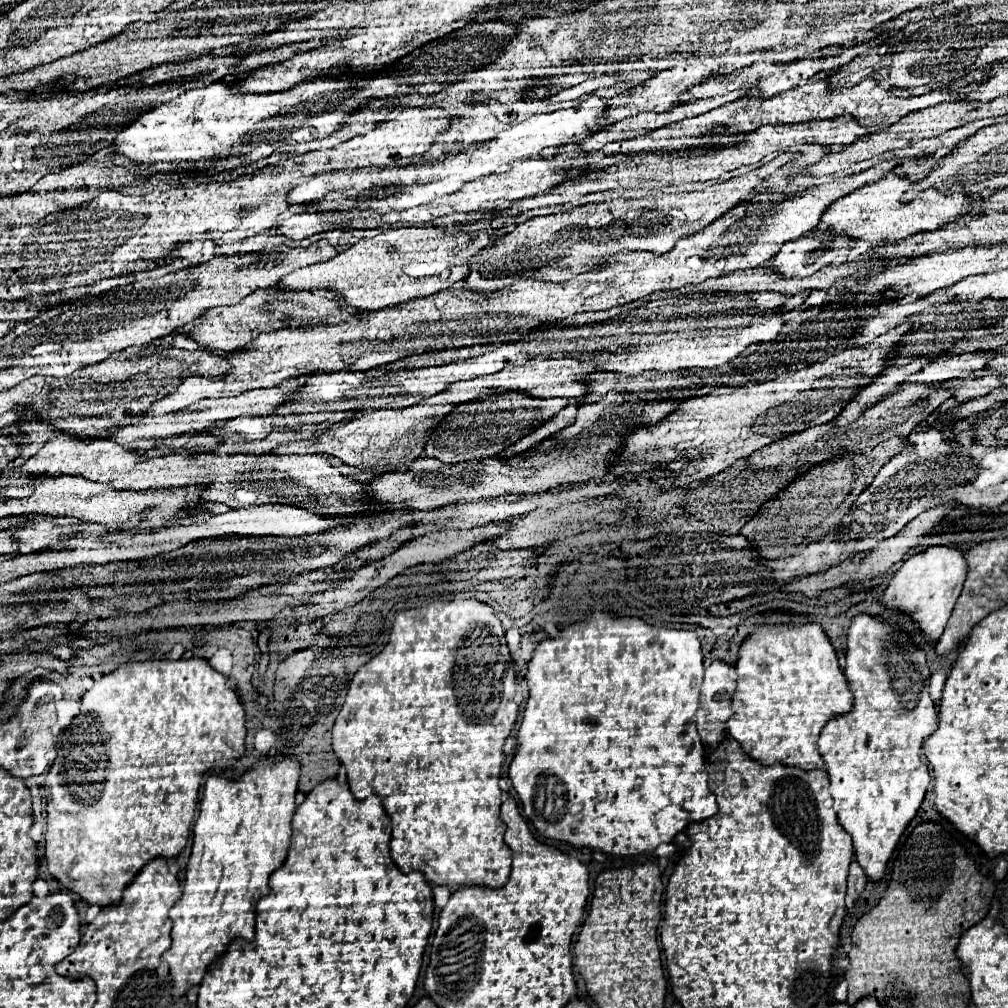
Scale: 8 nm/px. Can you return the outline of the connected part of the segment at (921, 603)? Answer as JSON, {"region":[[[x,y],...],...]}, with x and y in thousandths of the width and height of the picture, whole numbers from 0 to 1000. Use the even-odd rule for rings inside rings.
{"region":[[[923,542],[895,560],[895,563],[887,569],[881,583],[877,585],[875,595],[881,603],[891,603],[901,607],[911,617],[919,635],[929,637],[937,627],[937,621],[942,613],[948,593],[954,587],[958,567],[960,567],[960,558],[958,558],[958,550],[952,544]]]}

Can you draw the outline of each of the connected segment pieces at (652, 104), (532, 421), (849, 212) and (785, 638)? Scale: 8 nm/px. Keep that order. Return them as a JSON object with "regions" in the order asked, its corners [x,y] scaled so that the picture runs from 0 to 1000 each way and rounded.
{"regions":[[[[709,58],[703,63],[689,63],[681,64],[680,66],[669,66],[655,73],[651,73],[649,77],[641,79],[639,83],[611,95],[611,97],[605,97],[603,99],[603,109],[601,109],[601,115],[599,115],[599,123],[609,123],[609,121],[615,121],[623,115],[631,115],[633,111],[639,111],[639,109],[649,109],[649,111],[661,111],[661,109],[667,109],[669,105],[673,105],[675,101],[673,95],[675,93],[685,89],[688,85],[697,81],[704,76],[706,72],[712,68],[713,62]]],[[[520,393],[512,401],[508,397],[470,397],[450,403],[446,411],[438,415],[438,419],[429,427],[425,440],[421,442],[419,452],[435,454],[442,460],[452,460],[460,456],[476,456],[484,452],[492,452],[500,448],[504,442],[514,438],[520,431],[528,431],[540,419],[550,415],[560,403],[562,395],[528,395]]],[[[883,171],[875,179],[855,185],[841,194],[829,198],[813,216],[812,226],[823,228],[825,232],[839,230],[845,236],[861,238],[861,240],[875,240],[875,238],[897,238],[901,234],[907,234],[917,228],[931,228],[937,222],[948,220],[958,212],[974,212],[972,202],[976,196],[972,192],[958,192],[958,190],[946,190],[946,192],[935,192],[927,185],[913,188],[909,196],[903,200],[895,200],[893,196],[905,187],[905,179],[895,173]]],[[[750,619],[750,627],[744,629],[732,645],[730,669],[732,681],[726,690],[728,708],[722,712],[720,722],[730,732],[744,752],[756,758],[788,758],[794,762],[817,762],[817,754],[812,748],[812,728],[815,720],[835,706],[845,702],[845,685],[831,659],[831,651],[823,633],[813,619]]]]}

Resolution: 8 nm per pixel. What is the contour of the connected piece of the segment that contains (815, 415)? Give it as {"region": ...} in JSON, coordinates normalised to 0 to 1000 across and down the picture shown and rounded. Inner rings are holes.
{"region":[[[893,321],[859,343],[847,343],[829,349],[817,359],[804,361],[792,369],[780,369],[764,379],[712,383],[702,393],[687,395],[679,399],[675,407],[659,415],[659,419],[653,419],[645,425],[637,423],[635,427],[627,429],[627,437],[621,438],[613,458],[609,458],[605,466],[609,472],[639,470],[651,468],[667,456],[690,454],[690,462],[679,462],[673,470],[669,470],[669,474],[661,474],[655,478],[657,484],[673,484],[692,474],[708,472],[730,456],[744,452],[746,448],[762,442],[776,433],[823,419],[825,415],[829,415],[829,411],[835,409],[835,405],[843,397],[847,397],[849,389],[853,389],[861,379],[865,379],[865,373],[857,373],[857,365],[871,363],[871,371],[875,371],[873,361],[881,359],[881,351],[887,349],[887,343],[903,325],[903,321]],[[698,452],[702,452],[702,456],[698,456]]]}

